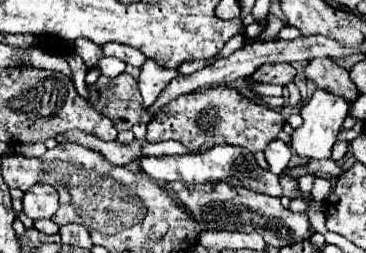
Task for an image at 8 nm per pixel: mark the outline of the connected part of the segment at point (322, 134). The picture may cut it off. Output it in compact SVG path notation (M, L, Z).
M315 88L311 100L301 108L301 116L303 116L303 126L297 128L291 136L291 146L293 150L309 160L323 160L323 158L331 158L331 148L337 142L337 134L343 128L343 122L347 118L349 112L349 102L343 96L337 96L325 88Z

